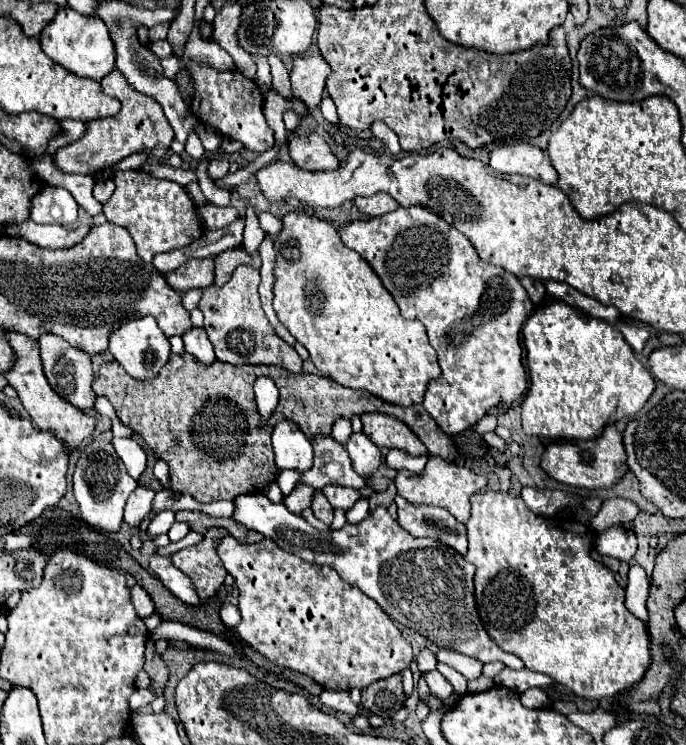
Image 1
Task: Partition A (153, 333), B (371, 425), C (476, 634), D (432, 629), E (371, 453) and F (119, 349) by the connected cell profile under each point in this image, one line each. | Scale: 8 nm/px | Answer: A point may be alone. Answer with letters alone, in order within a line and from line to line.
A F
B
C D
E

